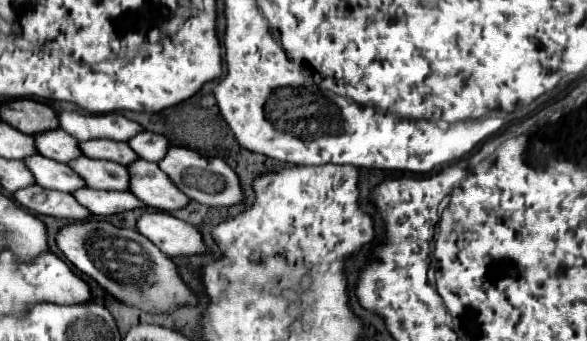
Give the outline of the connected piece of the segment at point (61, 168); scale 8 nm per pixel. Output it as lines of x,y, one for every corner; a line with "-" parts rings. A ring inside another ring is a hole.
42,154
28,156
24,164
32,172
36,184
40,184
44,188
72,192
72,190
84,186
84,182
78,178
78,174
72,172
66,164
56,162
56,160
48,160

